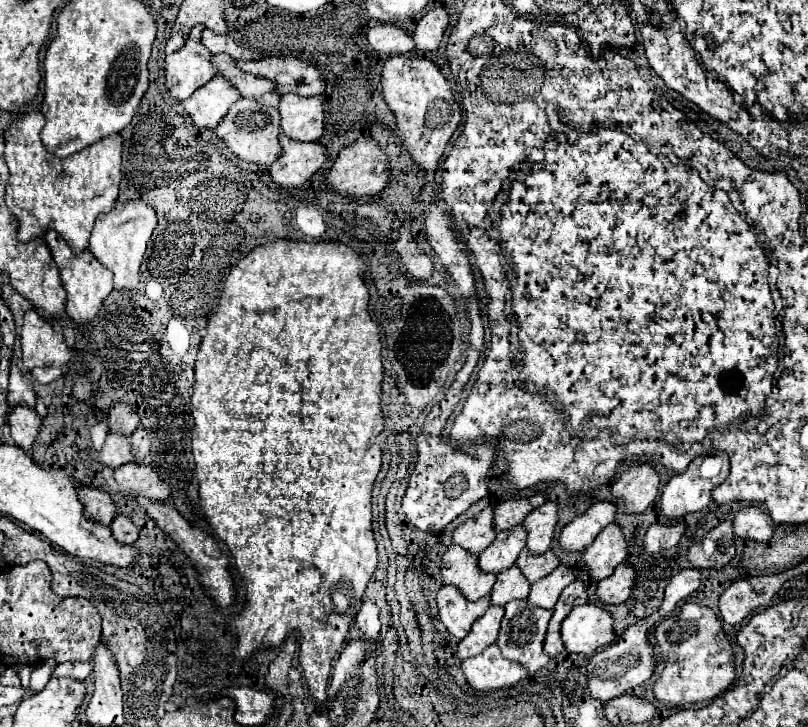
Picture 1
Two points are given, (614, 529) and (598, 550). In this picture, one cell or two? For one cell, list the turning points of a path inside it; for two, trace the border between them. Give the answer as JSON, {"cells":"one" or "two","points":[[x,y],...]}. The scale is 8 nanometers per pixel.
{"cells":"one","points":[[606,540]]}

